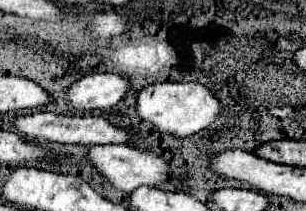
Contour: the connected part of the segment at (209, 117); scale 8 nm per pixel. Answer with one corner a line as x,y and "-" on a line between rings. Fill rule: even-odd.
163,82
163,84
153,84
153,86
143,88
137,96
135,110
141,116
141,120
155,124
161,132
183,138
183,136
191,136
199,130
205,130
209,124
213,124
217,120
217,116
221,116
221,102
203,84

